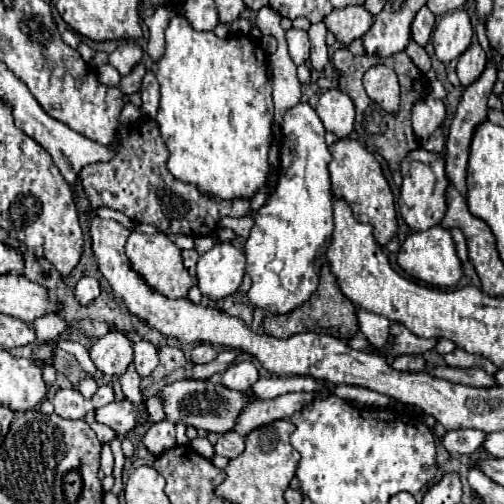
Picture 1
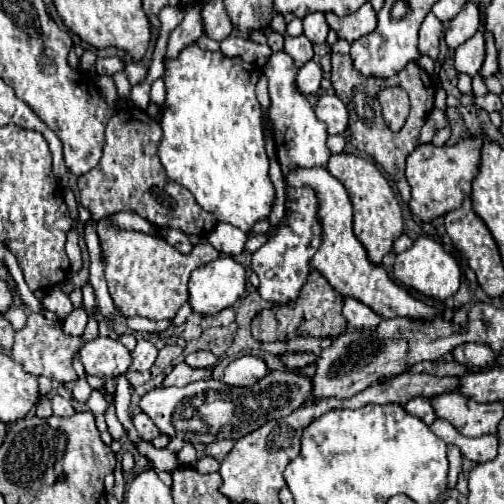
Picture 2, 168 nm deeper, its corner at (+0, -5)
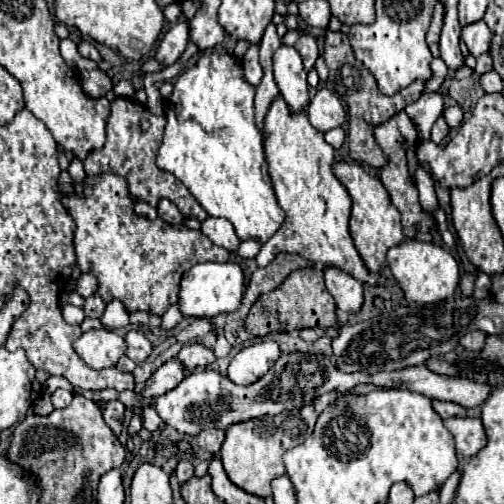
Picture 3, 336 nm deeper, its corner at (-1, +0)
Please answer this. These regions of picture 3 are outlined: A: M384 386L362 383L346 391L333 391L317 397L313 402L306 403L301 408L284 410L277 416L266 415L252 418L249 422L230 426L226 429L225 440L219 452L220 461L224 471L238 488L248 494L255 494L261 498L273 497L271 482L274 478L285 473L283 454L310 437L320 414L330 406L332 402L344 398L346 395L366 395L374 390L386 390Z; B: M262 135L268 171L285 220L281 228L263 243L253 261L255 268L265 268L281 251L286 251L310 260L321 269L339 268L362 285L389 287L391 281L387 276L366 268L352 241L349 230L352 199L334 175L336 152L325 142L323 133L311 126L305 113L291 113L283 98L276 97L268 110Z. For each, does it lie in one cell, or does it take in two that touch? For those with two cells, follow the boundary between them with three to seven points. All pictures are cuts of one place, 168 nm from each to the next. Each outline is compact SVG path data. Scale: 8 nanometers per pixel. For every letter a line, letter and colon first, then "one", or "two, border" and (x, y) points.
A: one
B: one

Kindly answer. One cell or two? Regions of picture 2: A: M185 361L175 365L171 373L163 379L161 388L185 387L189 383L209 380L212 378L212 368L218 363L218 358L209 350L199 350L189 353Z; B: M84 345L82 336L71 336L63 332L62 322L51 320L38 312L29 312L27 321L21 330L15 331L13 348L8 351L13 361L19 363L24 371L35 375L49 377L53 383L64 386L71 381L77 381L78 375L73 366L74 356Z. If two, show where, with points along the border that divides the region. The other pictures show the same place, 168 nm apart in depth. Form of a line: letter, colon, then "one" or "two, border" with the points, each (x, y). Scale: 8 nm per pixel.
A: two, border (184, 363), (193, 368), (211, 368)
B: one

